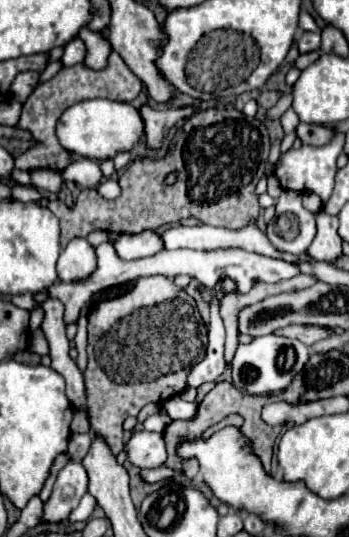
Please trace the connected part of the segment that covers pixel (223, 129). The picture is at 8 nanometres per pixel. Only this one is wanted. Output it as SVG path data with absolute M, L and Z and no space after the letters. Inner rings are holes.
M207 108L191 116L173 136L169 152L163 160L135 160L119 178L123 194L115 200L103 198L97 190L83 190L77 206L69 208L59 198L41 198L37 204L47 206L61 222L61 250L69 240L85 238L93 230L139 234L147 228L161 228L185 218L197 218L203 224L219 228L243 228L259 218L259 202L255 186L269 162L271 138L267 124L249 118L235 108ZM177 172L173 184L165 184L165 176Z

